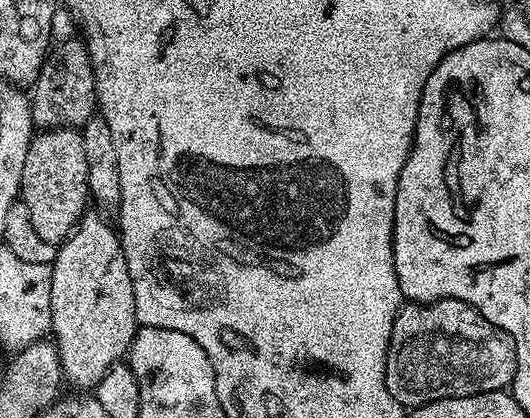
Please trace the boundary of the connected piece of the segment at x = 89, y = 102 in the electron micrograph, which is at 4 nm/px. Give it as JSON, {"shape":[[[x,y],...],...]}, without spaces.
{"shape":[[[82,37],[77,38],[70,39],[67,43],[60,44],[59,47],[57,44],[42,62],[38,79],[32,84],[32,90],[28,95],[35,128],[72,127],[81,129],[87,121],[95,118],[98,111],[96,77],[92,69],[90,54],[86,48],[86,40]]]}

